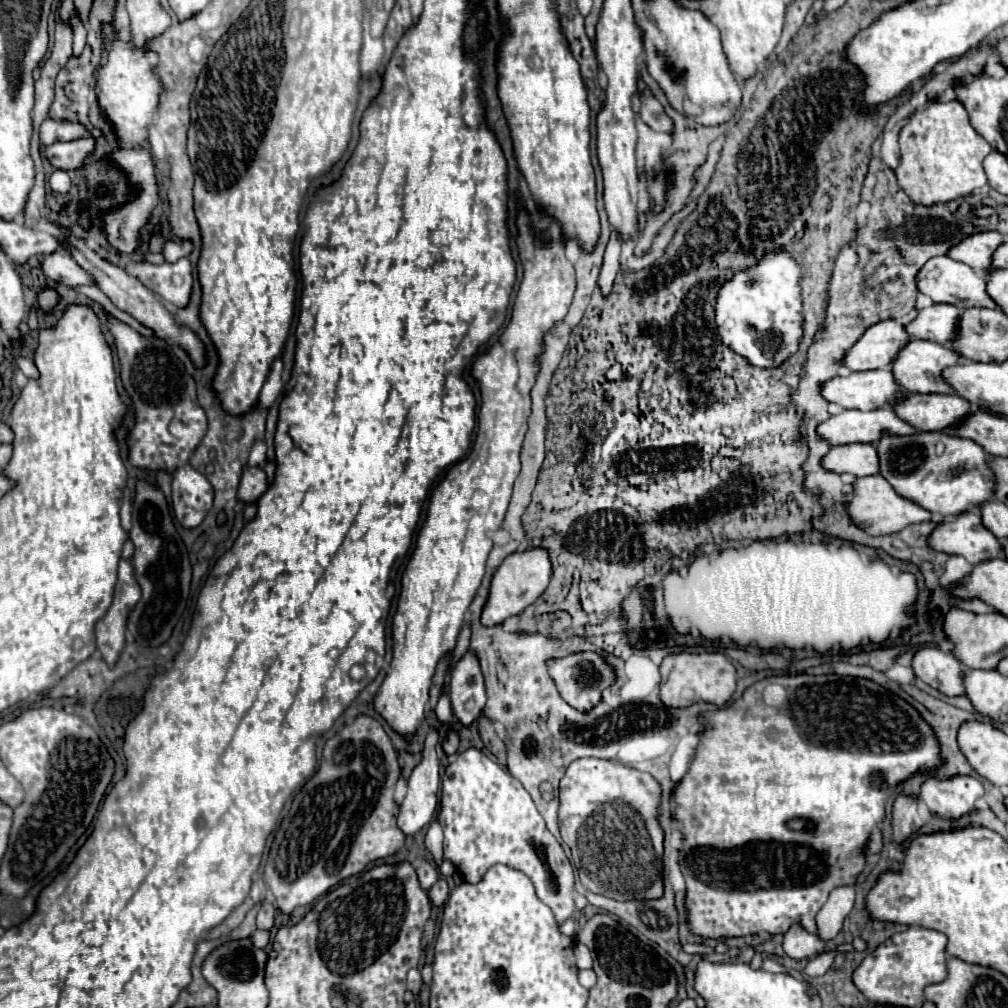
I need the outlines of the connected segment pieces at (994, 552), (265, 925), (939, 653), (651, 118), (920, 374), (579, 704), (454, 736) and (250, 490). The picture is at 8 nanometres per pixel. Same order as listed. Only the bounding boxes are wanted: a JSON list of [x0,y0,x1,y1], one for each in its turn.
[[929,508,1003,564],[257,900,275,930],[913,648,963,696],[641,96,675,134],[893,340,961,394],[547,652,617,712],[443,728,459,756],[237,466,267,502]]

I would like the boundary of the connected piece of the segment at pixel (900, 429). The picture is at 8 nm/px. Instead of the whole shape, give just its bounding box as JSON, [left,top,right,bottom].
[817,408,915,446]

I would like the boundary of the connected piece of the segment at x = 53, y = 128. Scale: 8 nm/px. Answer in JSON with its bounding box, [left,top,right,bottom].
[41,118,91,146]

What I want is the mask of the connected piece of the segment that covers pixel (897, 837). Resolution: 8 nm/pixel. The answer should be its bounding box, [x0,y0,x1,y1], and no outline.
[893,796,923,844]

